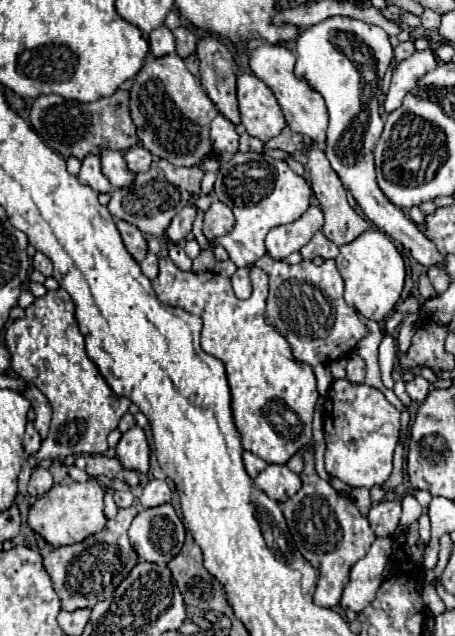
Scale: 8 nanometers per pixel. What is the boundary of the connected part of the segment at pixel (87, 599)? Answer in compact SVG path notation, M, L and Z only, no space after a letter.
M133 506L123 508L113 520L107 520L107 526L101 532L89 536L79 544L55 548L47 558L43 558L43 566L53 580L63 610L93 608L99 600L109 598L121 584L121 580L131 572L131 568L137 564L137 552L127 538L127 530L135 514L137 510Z

